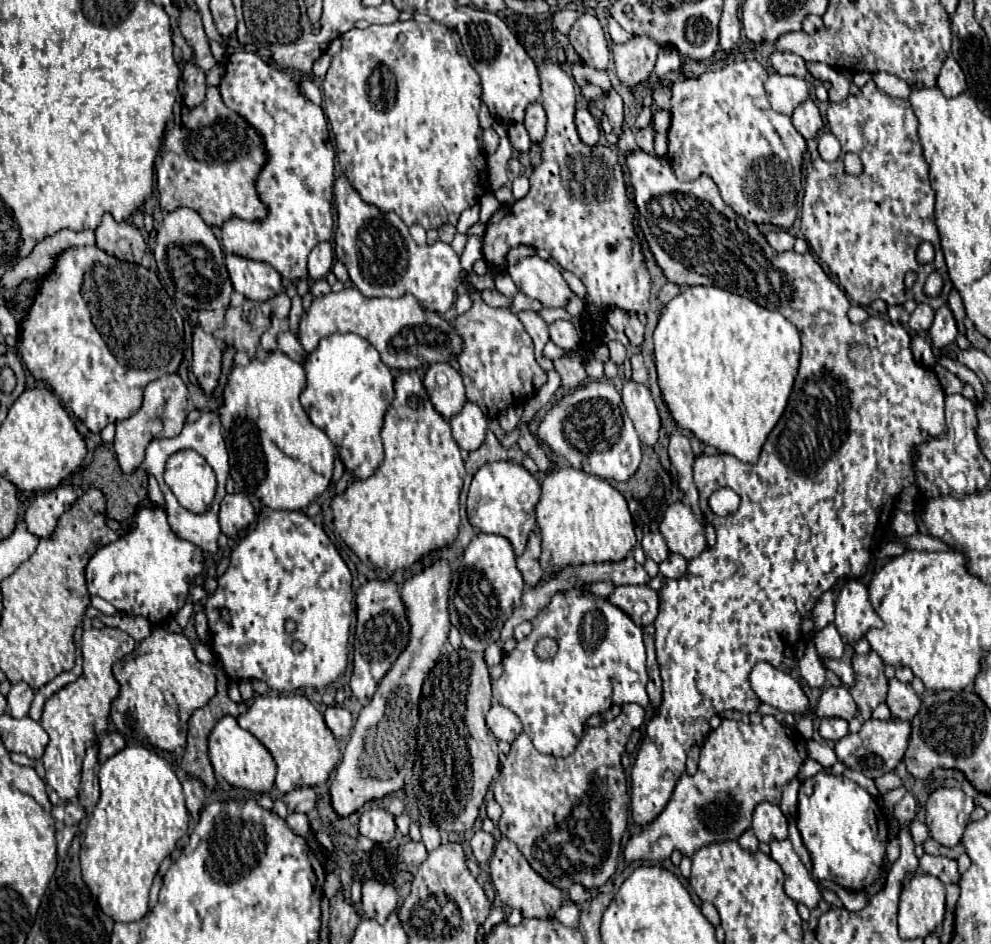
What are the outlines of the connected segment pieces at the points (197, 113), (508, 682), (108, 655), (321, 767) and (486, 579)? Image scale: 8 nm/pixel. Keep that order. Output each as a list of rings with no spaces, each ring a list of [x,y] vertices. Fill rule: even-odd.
[[[210,86],[202,106],[182,112],[182,148],[162,148],[160,156],[162,164],[156,172],[156,180],[162,210],[172,212],[182,206],[192,208],[202,216],[208,226],[222,226],[222,222],[232,216],[238,216],[242,220],[260,220],[266,216],[266,206],[258,200],[254,184],[256,174],[266,162],[266,152],[256,130],[222,102],[218,88]]]
[[[576,584],[576,588],[568,588],[568,592],[560,592],[560,596],[552,596],[548,608],[544,608],[542,612],[538,612],[536,620],[532,620],[532,632],[530,632],[530,636],[526,636],[522,642],[518,642],[516,648],[514,648],[510,654],[504,656],[504,662],[502,662],[502,664],[504,664],[504,674],[502,674],[498,680],[492,682],[492,696],[494,696],[502,706],[506,706],[508,710],[512,710],[512,712],[520,718],[520,722],[522,722],[522,726],[524,726],[524,732],[532,738],[536,750],[542,752],[542,754],[550,754],[550,756],[568,756],[568,754],[576,748],[576,744],[578,744],[578,740],[580,740],[580,736],[582,736],[586,718],[590,718],[592,714],[598,714],[598,712],[608,710],[612,704],[622,706],[622,704],[636,702],[636,704],[640,704],[640,706],[646,706],[646,680],[648,680],[648,678],[646,678],[646,652],[644,652],[644,642],[642,642],[642,628],[640,628],[624,610],[616,608],[608,598],[600,598],[600,596],[592,594],[592,592],[588,590],[588,586],[590,586],[590,584]],[[544,636],[554,638],[554,640],[558,642],[558,652],[556,652],[556,656],[554,656],[554,658],[548,658],[548,660],[538,658],[536,652],[534,652],[538,640],[544,638]]]
[[[86,628],[82,634],[82,676],[76,682],[60,688],[44,704],[40,724],[49,736],[48,746],[42,758],[46,768],[46,784],[56,790],[62,802],[70,802],[78,794],[84,752],[88,746],[94,744],[94,738],[102,734],[108,726],[110,702],[118,694],[118,682],[112,676],[112,664],[130,654],[134,646],[134,638],[122,632],[120,628]]]
[[[256,696],[248,712],[240,714],[236,720],[240,728],[254,734],[272,754],[278,766],[274,784],[282,794],[294,792],[302,786],[318,786],[326,782],[338,764],[340,750],[336,738],[326,728],[318,708],[306,696]]]
[[[478,532],[464,552],[458,568],[454,568],[450,588],[450,620],[460,630],[462,646],[466,650],[484,652],[484,648],[498,640],[498,634],[516,606],[520,606],[524,580],[514,562],[514,548],[508,538],[498,534]]]

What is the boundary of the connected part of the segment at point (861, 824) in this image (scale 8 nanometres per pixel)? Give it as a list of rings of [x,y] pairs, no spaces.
[[[820,772],[804,780],[798,794],[798,830],[810,852],[810,876],[818,884],[828,880],[846,890],[862,890],[878,880],[888,824],[876,800],[856,782],[832,772]]]

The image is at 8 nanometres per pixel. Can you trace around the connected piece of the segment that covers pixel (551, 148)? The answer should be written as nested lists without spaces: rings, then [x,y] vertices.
[[[542,62],[538,66],[538,76],[540,76],[540,88],[542,88],[542,106],[546,110],[546,116],[548,116],[548,130],[546,130],[546,136],[544,140],[540,142],[540,148],[542,148],[542,164],[538,168],[534,168],[534,174],[530,176],[530,192],[522,198],[522,200],[516,200],[512,206],[500,206],[494,216],[490,218],[490,222],[486,224],[486,232],[484,232],[484,260],[488,262],[488,266],[494,266],[494,268],[500,268],[506,264],[506,252],[518,244],[524,244],[524,246],[532,246],[532,248],[544,248],[550,252],[550,256],[564,268],[564,270],[570,270],[574,276],[578,276],[582,280],[582,284],[586,286],[586,308],[584,308],[584,316],[582,316],[582,330],[584,330],[584,338],[580,342],[580,346],[576,350],[568,350],[564,356],[560,356],[558,360],[554,360],[554,370],[560,374],[560,380],[562,380],[562,388],[564,390],[576,390],[580,386],[586,384],[588,380],[588,374],[586,374],[586,362],[584,362],[584,352],[590,350],[592,346],[600,344],[602,340],[602,332],[604,332],[604,322],[606,322],[606,314],[612,310],[612,308],[620,308],[624,312],[648,312],[650,308],[650,276],[644,268],[644,262],[642,262],[642,256],[634,256],[634,260],[630,260],[630,254],[632,254],[632,240],[636,240],[636,232],[634,232],[634,226],[632,226],[632,212],[628,210],[630,208],[630,198],[628,198],[628,192],[626,192],[626,186],[624,186],[624,176],[622,176],[622,168],[618,164],[618,156],[606,148],[606,146],[584,146],[578,138],[578,132],[576,132],[576,126],[574,126],[574,110],[576,110],[576,82],[566,74],[566,70],[554,62]]]

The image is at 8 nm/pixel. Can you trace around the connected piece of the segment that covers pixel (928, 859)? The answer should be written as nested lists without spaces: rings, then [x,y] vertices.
[[[924,854],[920,858],[920,868],[922,874],[930,874],[936,878],[944,878],[944,884],[948,882],[958,882],[958,870],[956,870],[956,860],[948,860],[944,856],[930,856]]]

